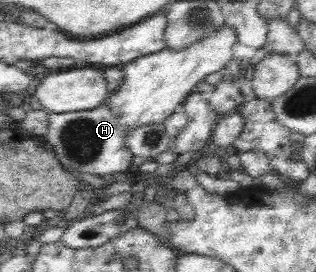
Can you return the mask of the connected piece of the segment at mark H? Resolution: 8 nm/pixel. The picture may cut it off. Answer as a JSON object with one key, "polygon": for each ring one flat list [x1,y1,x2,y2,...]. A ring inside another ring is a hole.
{"polygon":[[225,24,222,30,212,32,204,40,195,42,184,50,172,51,164,48,155,54,136,58,120,66,120,70,124,73,123,79,116,90,110,92,108,98,105,98,100,106,96,106,92,110,72,110,72,112,62,114,48,113,48,132,44,138,47,139,59,164,72,174,74,172,92,174,92,176,100,176,108,180,112,180,114,174,128,171,134,158,128,149,128,132,132,132,138,127,156,123,163,124,174,113,174,108,183,104,185,98,188,98,190,90,194,89,205,76,217,71,224,72,224,68,233,60,232,44,236,40,235,31]]}

